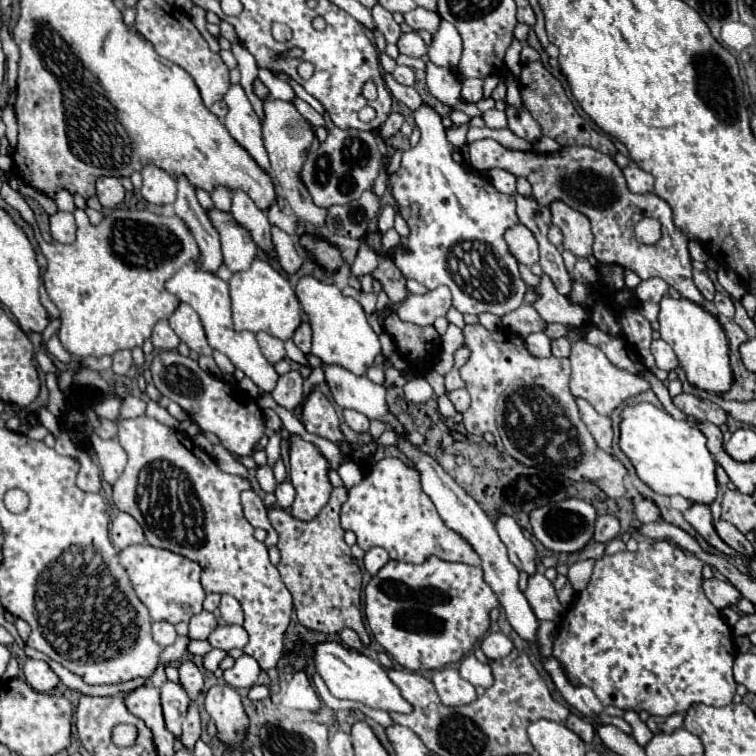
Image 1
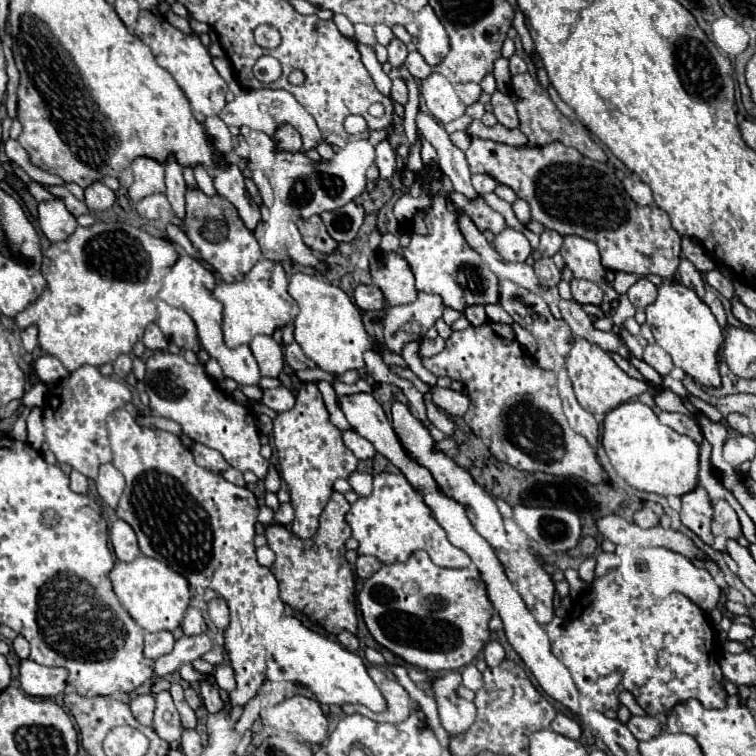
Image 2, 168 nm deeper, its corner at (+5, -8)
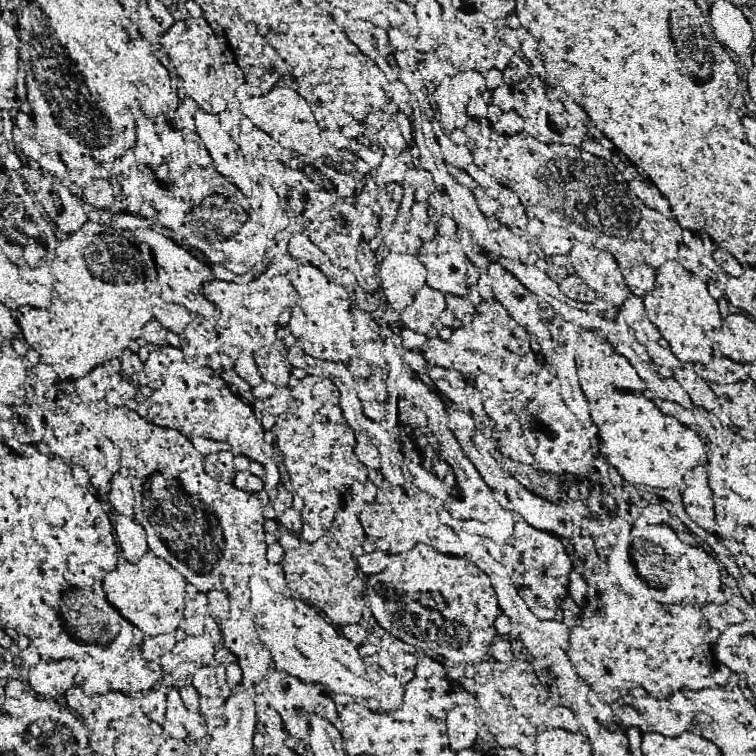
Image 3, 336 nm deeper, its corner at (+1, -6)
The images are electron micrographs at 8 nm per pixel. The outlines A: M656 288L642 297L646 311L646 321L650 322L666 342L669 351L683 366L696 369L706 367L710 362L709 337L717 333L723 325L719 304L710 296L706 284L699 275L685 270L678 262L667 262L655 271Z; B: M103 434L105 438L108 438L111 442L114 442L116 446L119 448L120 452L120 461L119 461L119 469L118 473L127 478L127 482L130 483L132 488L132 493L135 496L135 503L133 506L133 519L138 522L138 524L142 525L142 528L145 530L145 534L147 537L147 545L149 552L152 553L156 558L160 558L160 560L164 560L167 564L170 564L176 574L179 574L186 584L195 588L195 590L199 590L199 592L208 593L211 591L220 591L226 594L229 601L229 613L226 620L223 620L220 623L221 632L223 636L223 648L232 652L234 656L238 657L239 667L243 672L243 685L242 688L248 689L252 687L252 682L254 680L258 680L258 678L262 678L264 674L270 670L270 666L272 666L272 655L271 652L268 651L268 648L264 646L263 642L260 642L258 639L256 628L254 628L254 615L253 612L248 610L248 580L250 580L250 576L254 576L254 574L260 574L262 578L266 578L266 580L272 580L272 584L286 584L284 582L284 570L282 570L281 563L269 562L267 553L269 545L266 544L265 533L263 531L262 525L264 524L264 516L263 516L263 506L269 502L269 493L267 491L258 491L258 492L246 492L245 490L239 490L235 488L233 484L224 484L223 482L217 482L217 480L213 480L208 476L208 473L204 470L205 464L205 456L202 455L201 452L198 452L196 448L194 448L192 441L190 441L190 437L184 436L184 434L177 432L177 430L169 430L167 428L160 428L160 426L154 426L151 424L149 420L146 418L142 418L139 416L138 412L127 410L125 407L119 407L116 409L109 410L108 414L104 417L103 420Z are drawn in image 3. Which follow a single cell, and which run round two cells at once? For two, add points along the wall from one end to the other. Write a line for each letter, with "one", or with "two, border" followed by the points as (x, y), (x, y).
A: one
B: one

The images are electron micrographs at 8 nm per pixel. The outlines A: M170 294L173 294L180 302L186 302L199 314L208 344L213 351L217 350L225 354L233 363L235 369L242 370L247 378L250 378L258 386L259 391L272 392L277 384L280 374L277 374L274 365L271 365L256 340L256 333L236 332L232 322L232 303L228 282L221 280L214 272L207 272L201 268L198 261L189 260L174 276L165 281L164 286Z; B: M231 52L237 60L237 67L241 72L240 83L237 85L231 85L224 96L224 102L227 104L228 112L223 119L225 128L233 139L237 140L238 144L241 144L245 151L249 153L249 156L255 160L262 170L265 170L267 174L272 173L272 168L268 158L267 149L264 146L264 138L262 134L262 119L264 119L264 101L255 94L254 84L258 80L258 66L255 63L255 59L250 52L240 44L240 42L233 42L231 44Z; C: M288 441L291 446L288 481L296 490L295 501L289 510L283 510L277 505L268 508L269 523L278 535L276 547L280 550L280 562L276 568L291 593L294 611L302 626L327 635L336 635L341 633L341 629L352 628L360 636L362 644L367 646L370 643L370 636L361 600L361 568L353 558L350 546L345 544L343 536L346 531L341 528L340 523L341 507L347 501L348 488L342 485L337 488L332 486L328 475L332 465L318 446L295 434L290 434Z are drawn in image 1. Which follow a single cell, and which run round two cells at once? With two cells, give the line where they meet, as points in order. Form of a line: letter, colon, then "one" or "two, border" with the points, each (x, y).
A: one
B: two, border (240, 83), (240, 87), (260, 120)
C: two, border (334, 488), (327, 503), (308, 520), (297, 519), (289, 510)

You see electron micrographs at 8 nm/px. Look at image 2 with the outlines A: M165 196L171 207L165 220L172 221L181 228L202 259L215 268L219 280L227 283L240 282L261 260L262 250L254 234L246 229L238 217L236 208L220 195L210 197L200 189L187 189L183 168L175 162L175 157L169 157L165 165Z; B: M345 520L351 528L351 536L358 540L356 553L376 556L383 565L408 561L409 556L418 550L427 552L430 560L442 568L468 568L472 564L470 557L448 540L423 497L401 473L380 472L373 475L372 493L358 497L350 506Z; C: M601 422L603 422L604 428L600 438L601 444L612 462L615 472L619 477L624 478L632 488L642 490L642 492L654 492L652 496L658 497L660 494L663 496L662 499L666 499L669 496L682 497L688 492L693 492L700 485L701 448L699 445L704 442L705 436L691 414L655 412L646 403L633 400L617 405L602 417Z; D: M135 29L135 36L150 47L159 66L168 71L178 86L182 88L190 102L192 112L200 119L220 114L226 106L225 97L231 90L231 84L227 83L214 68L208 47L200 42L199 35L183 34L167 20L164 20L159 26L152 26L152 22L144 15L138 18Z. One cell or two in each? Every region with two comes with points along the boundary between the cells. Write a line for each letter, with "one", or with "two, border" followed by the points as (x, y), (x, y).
A: two, border (187, 189), (184, 197), (184, 218), (180, 219), (172, 210)
B: one
C: two, border (657, 412), (656, 416), (664, 424), (669, 425), (679, 433), (688, 435), (698, 445)
D: one

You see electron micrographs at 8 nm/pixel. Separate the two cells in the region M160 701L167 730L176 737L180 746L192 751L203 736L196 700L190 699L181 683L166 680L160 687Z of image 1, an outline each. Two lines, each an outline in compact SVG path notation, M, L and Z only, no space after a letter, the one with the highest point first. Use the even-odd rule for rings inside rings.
M166 680L160 687L160 701L165 726L178 741L189 709L190 696L188 696L185 688L181 686L181 683Z
M190 699L189 709L182 725L182 734L178 740L180 746L192 751L197 740L202 738L201 717L195 699Z

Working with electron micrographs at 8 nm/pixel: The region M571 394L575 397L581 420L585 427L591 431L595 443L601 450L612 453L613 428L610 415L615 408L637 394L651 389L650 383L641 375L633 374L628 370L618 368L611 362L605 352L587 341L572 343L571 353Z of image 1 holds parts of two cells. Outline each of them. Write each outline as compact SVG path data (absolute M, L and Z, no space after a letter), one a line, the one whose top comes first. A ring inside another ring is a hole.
M587 341L572 343L568 359L571 360L570 368L573 370L570 375L571 384L569 384L572 396L575 399L587 400L597 413L604 416L610 416L611 412L619 405L623 405L625 401L651 389L650 383L645 378L618 368L601 348L587 343Z
M583 398L575 400L581 420L585 423L585 427L591 431L595 443L599 445L601 450L612 453L613 428L610 416L604 416L597 413L591 404Z

